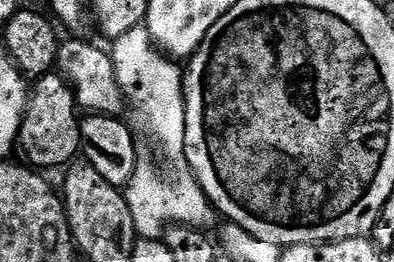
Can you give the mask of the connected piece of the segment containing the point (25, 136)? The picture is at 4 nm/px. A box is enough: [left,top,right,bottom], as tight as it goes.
[20,73,83,168]

